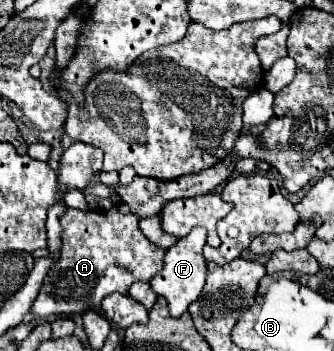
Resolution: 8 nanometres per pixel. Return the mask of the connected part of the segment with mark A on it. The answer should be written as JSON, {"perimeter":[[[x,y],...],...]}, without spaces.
{"perimeter":[[[125,204],[89,212],[67,208],[59,222],[63,226],[61,254],[47,272],[47,278],[43,278],[41,290],[31,306],[31,316],[35,320],[69,318],[71,314],[97,310],[101,298],[113,292],[127,294],[133,282],[149,282],[149,278],[153,278],[163,266],[165,252],[141,234],[137,226],[139,218],[131,214]]]}

